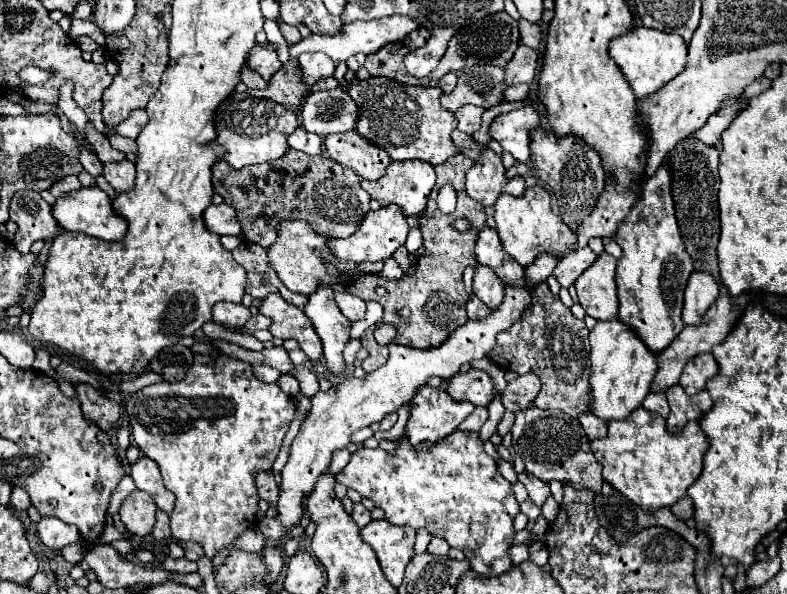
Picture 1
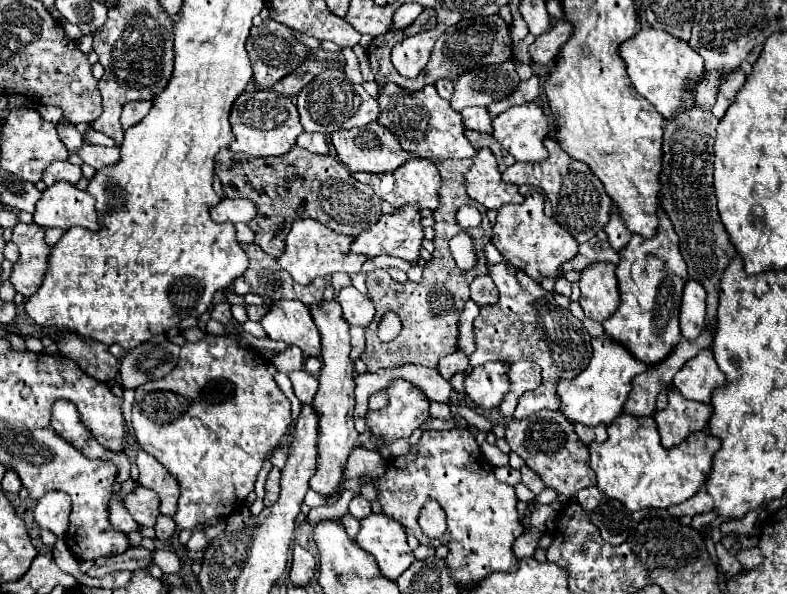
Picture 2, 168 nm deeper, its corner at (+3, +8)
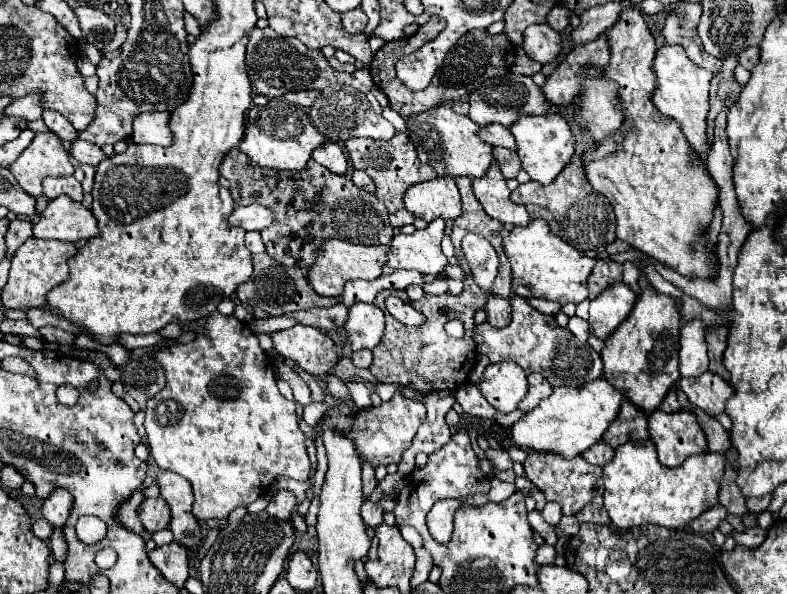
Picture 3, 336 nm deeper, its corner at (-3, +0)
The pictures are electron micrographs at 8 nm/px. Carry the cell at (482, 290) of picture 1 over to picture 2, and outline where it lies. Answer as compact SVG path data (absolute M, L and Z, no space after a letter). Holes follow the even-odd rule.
M477 276L471 282L471 300L477 306L497 304L497 286L489 276Z

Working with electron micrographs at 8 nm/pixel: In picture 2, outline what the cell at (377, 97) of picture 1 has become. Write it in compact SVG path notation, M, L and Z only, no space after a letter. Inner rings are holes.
M387 84L379 92L379 124L385 124L393 134L399 136L405 150L427 160L445 158L473 158L475 148L465 138L465 126L461 114L451 108L447 100L437 94L435 86L425 86L421 92L403 92L395 84Z

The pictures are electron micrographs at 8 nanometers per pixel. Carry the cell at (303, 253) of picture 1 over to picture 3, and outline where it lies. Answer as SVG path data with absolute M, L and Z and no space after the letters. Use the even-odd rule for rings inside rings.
M327 240L317 250L315 262L307 268L307 282L321 296L339 296L347 280L373 280L381 276L381 268L387 262L389 246L355 246L343 240Z

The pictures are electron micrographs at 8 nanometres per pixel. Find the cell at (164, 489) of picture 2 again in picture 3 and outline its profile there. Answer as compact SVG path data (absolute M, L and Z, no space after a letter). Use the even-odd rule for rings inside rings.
M159 470L157 484L161 490L161 498L171 508L171 532L175 540L187 548L201 546L203 544L203 530L201 524L195 522L191 514L193 506L193 492L189 480L183 476L171 472L171 470Z

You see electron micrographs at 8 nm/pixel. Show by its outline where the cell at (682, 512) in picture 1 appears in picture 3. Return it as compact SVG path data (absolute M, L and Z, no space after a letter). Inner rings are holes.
M723 506L709 508L707 512L703 512L701 516L697 516L695 520L691 520L689 522L689 528L693 532L699 532L699 534L711 534L725 516L727 516L727 510Z

